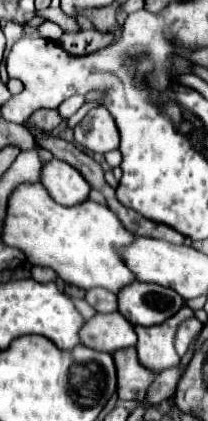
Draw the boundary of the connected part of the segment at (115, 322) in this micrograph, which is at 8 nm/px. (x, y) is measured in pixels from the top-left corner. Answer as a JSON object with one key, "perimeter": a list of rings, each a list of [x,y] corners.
{"perimeter":[[[97,313],[85,323],[85,329],[81,329],[81,343],[95,351],[115,353],[125,347],[135,347],[137,333],[121,313]]]}

